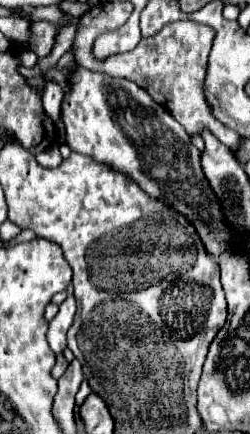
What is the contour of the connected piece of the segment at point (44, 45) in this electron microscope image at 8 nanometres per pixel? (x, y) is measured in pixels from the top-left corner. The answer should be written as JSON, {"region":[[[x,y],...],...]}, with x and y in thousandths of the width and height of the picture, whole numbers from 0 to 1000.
{"region":[[[132,51],[124,55],[124,111],[148,129],[188,129],[204,120],[220,78],[236,60],[204,51]]]}

